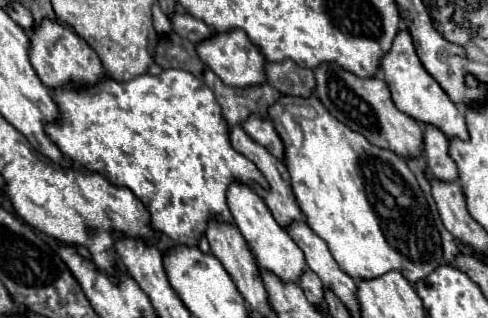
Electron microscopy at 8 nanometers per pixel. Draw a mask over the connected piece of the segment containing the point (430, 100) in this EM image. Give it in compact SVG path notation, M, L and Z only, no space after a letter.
M401 30L397 34L393 48L385 54L385 58L381 62L381 72L383 72L383 76L391 88L393 102L401 112L405 112L407 116L411 116L413 120L417 120L421 124L431 124L431 126L439 128L443 134L447 134L447 138L459 138L459 140L469 138L469 132L465 126L465 112L449 100L445 90L423 68L419 56L415 52L411 34L407 30Z

